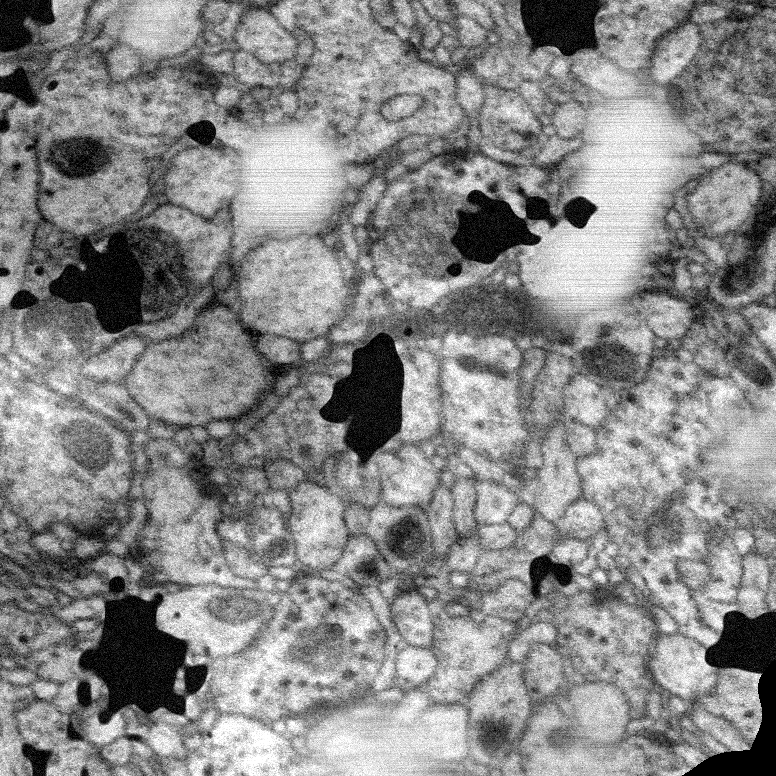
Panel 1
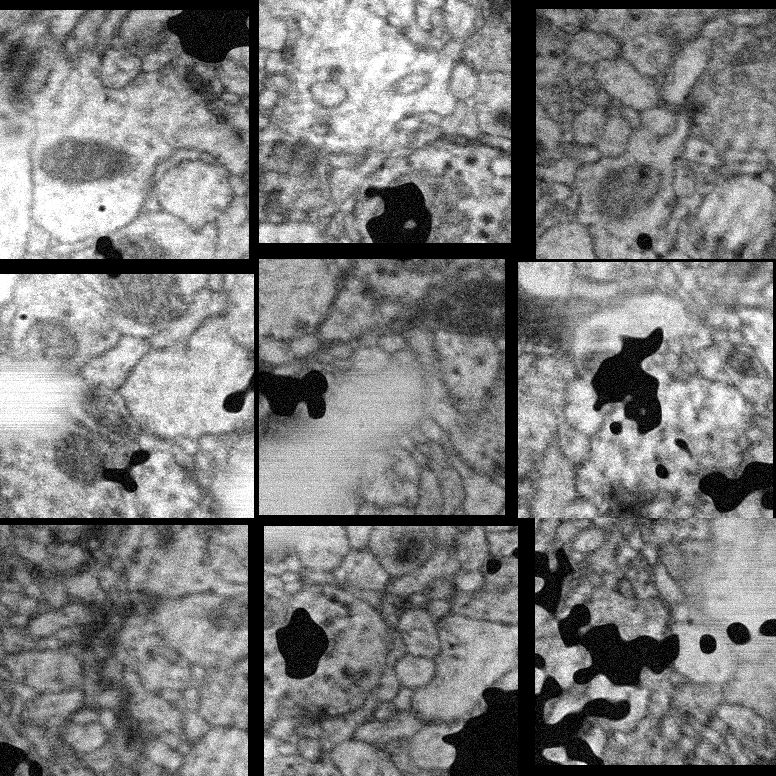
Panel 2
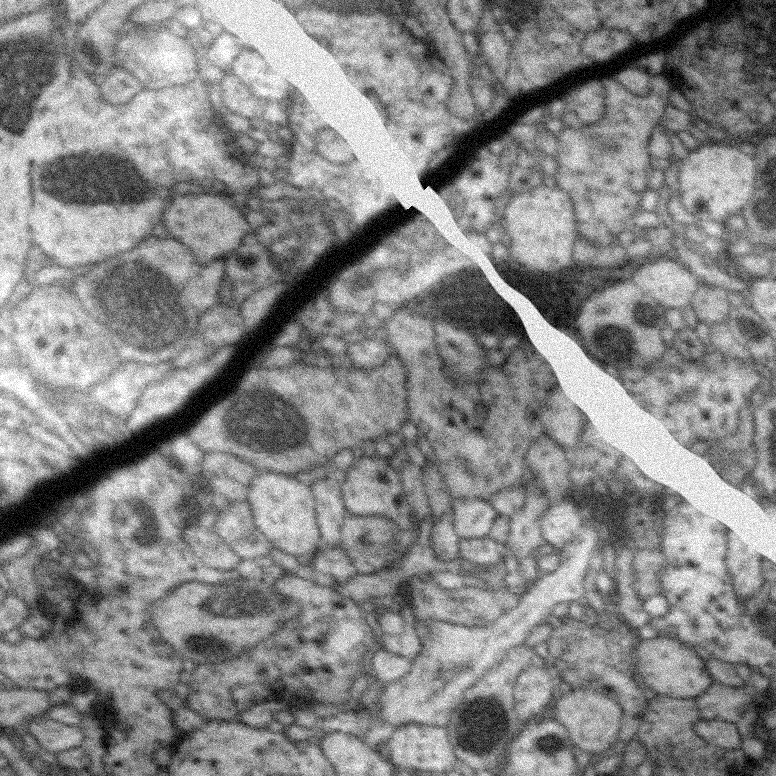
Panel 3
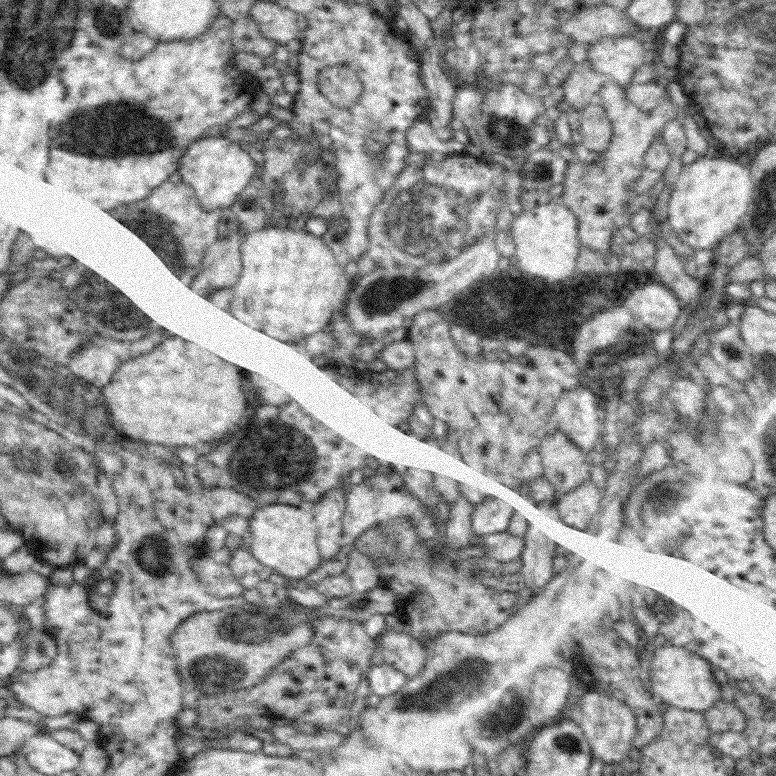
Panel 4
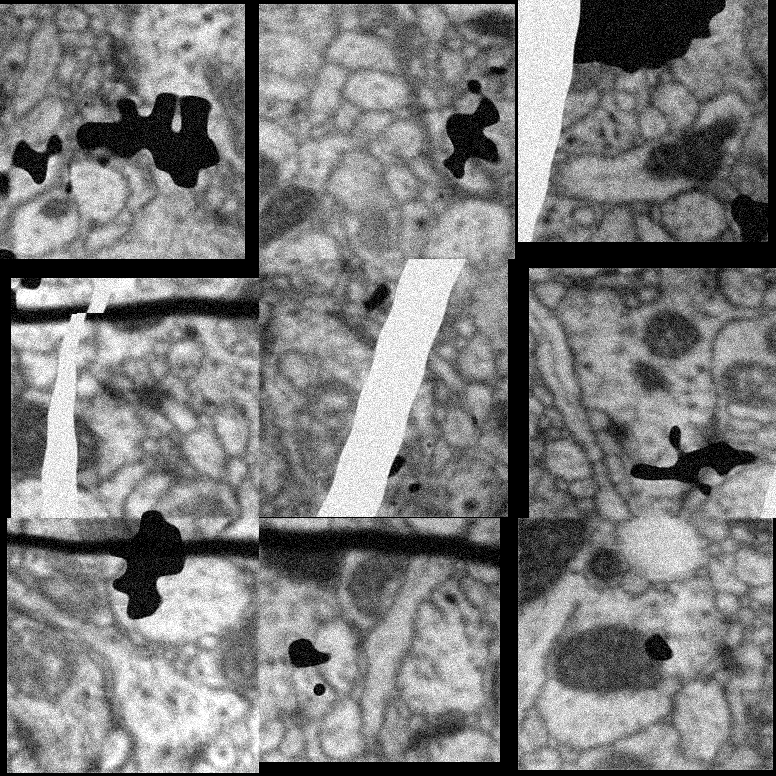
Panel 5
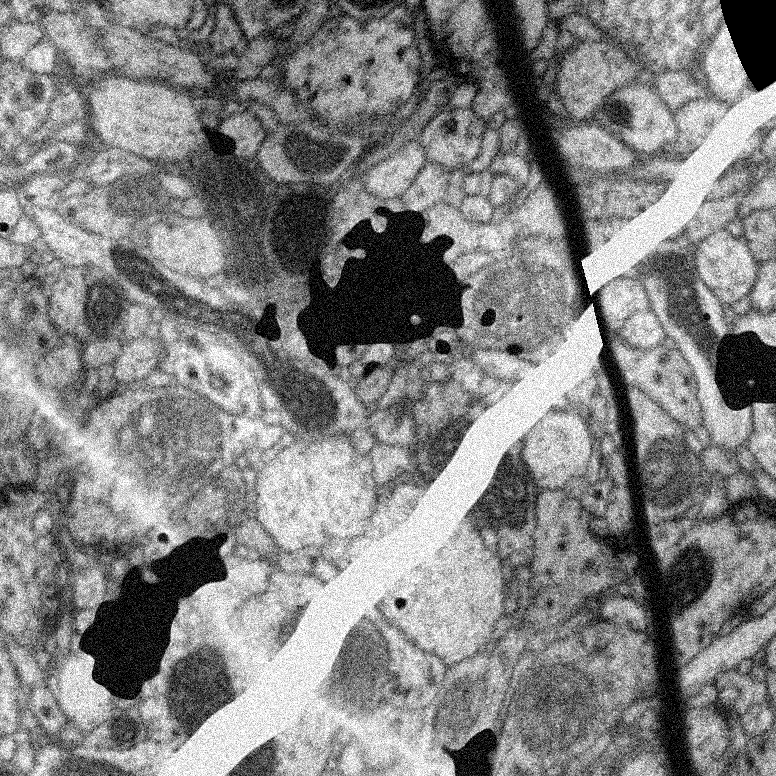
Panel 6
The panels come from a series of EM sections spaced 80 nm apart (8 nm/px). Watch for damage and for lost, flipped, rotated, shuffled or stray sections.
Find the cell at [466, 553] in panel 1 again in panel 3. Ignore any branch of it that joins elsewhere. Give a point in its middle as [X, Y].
[445, 541]

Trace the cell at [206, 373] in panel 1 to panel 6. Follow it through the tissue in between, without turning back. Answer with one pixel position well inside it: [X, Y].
[444, 590]

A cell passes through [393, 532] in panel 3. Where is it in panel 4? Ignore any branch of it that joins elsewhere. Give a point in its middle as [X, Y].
[362, 573]

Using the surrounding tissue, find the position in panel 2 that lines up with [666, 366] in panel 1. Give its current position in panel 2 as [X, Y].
[663, 369]

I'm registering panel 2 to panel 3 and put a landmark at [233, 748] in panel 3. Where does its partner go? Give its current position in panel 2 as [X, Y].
[238, 757]

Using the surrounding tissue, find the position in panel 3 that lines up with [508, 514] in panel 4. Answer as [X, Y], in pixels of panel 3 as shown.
[492, 519]

